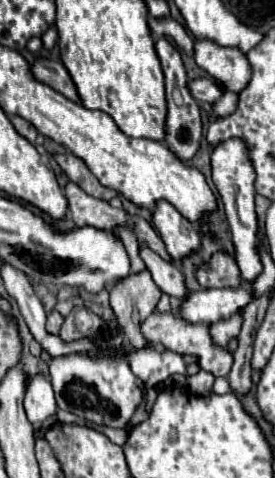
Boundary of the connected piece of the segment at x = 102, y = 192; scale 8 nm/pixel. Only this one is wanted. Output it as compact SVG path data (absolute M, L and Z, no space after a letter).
M65 153L65 155L55 155L55 161L65 171L65 175L75 185L79 185L87 195L93 195L93 197L103 199L103 201L111 201L113 197L117 197L117 191L113 191L109 187L103 187L99 183L99 179L89 171L89 167L79 157L75 157L71 153Z

